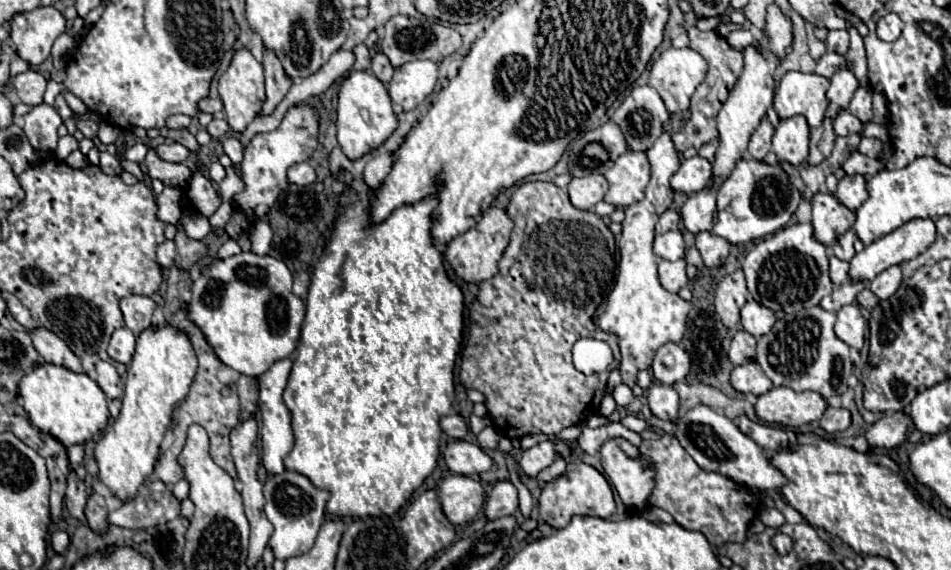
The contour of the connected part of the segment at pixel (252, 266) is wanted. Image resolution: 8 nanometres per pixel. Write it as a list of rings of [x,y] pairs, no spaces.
[[[239,253],[227,259],[219,259],[209,263],[197,281],[191,287],[191,303],[189,317],[199,325],[207,341],[211,343],[215,355],[231,369],[239,371],[247,377],[261,377],[275,361],[291,357],[299,343],[301,323],[305,319],[305,303],[301,297],[293,293],[293,277],[283,261],[277,261],[269,255],[259,257],[255,253]]]

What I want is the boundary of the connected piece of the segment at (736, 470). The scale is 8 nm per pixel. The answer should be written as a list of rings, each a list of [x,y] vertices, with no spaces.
[[[697,405],[695,409],[691,409],[683,417],[679,417],[675,421],[675,437],[703,471],[721,473],[749,489],[769,491],[769,489],[779,489],[781,485],[787,483],[783,473],[779,473],[769,463],[769,459],[761,453],[761,447],[755,441],[751,441],[747,435],[743,435],[731,419],[727,419],[725,415],[717,413],[715,409],[711,409],[707,405]]]

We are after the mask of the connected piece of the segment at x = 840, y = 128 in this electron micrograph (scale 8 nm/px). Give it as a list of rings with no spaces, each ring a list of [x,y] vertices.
[[[839,111],[833,127],[835,127],[837,135],[851,135],[851,133],[859,133],[863,123],[857,117],[853,117],[849,111]]]

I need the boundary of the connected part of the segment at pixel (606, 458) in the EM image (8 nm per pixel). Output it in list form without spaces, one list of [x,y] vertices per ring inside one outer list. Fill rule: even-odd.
[[[609,439],[603,443],[599,457],[621,501],[633,511],[645,509],[647,495],[653,489],[653,473],[643,467],[637,447],[625,439]]]

